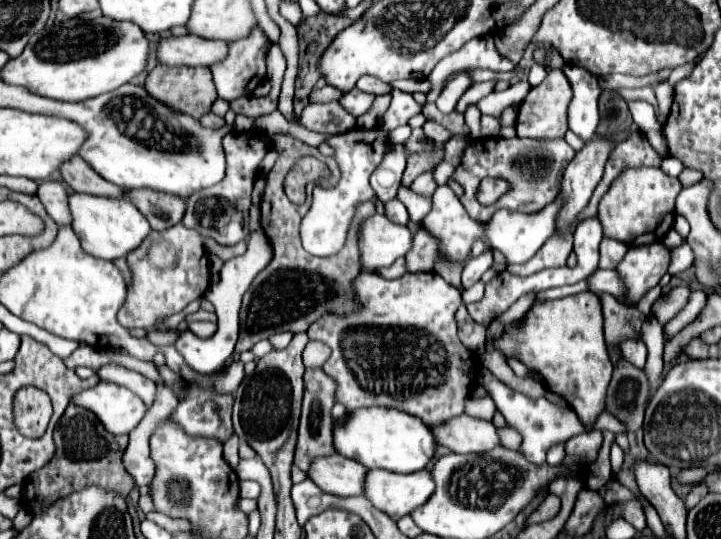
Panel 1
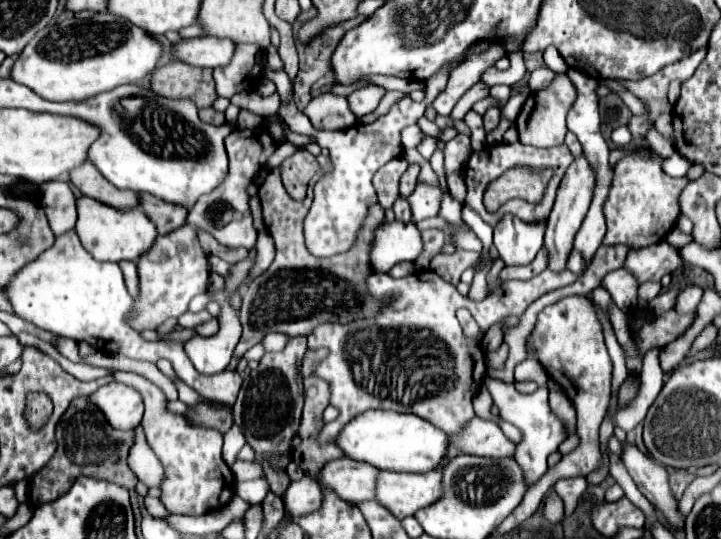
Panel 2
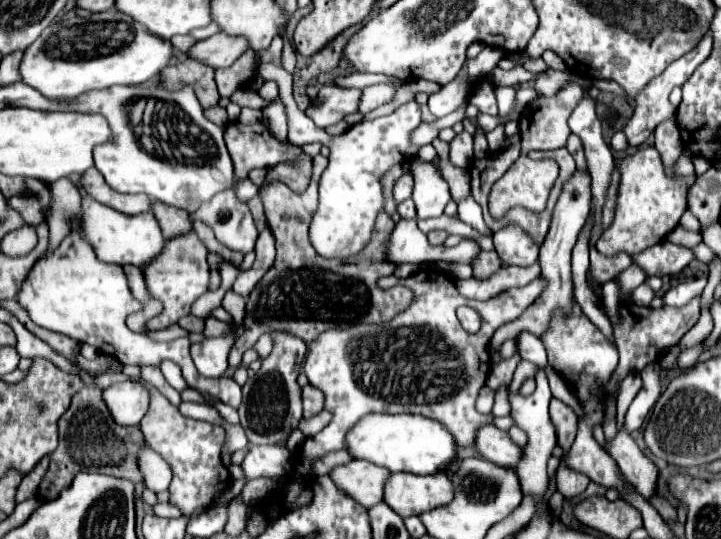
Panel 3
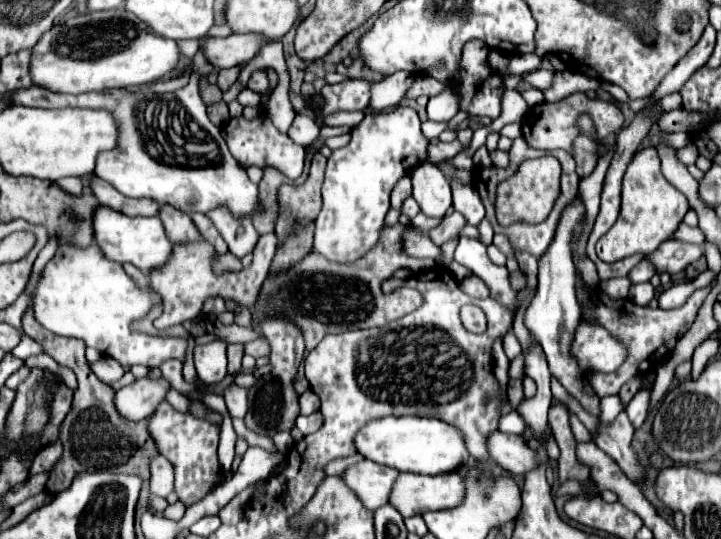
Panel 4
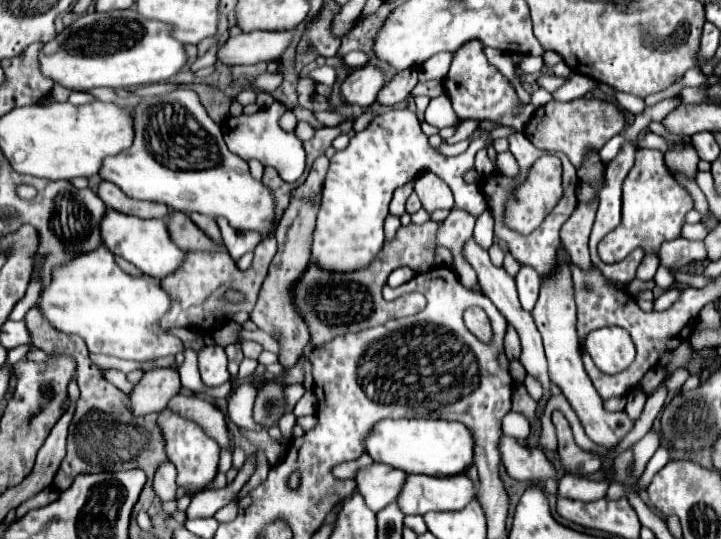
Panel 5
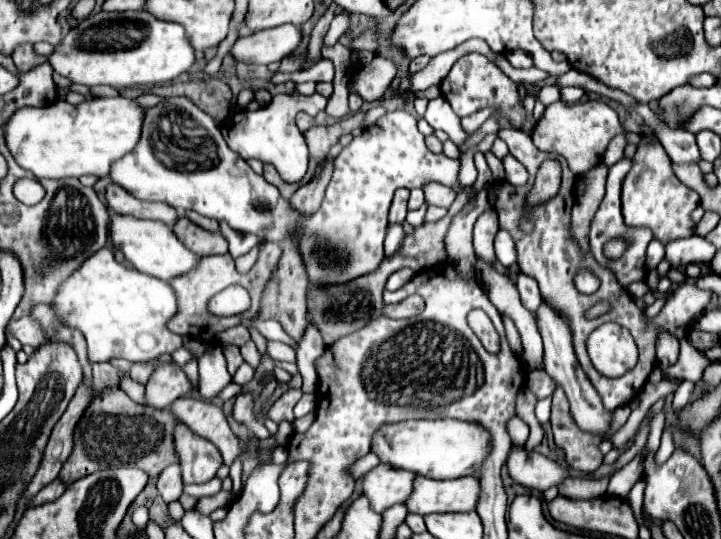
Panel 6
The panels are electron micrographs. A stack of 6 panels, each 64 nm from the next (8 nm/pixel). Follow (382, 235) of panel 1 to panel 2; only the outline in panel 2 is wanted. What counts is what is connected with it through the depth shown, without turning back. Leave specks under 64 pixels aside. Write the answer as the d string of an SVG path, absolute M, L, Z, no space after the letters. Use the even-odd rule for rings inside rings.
M386 222L374 232L372 264L376 272L388 272L398 262L414 262L424 252L420 230L414 222Z

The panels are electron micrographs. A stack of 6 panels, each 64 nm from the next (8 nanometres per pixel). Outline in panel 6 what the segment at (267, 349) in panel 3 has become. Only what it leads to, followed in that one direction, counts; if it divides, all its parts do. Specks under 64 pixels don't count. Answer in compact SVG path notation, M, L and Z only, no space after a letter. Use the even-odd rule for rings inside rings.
M250 340L248 344L244 344L244 346L240 348L240 352L242 352L244 362L248 362L252 368L258 368L258 364L260 364L260 354L258 354L258 350L256 350L256 346L254 346L252 340Z

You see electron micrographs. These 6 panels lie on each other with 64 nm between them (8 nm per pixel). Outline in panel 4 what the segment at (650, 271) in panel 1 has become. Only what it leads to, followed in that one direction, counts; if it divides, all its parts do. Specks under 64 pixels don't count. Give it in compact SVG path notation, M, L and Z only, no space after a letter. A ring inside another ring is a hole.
M666 240L660 244L660 248L646 258L652 258L658 274L668 272L668 274L678 274L682 272L688 264L700 260L704 256L704 248L700 244L688 244L682 240Z

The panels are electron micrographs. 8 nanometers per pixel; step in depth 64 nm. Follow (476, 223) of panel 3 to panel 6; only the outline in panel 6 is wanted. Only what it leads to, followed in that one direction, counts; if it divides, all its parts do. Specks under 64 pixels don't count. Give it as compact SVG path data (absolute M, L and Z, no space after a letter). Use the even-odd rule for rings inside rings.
M176 96L176 98L166 98L162 104L154 108L148 108L148 116L144 120L144 134L140 138L140 144L136 146L136 152L116 160L116 164L112 164L110 178L140 200L160 200L174 206L180 214L184 210L194 210L218 222L224 220L238 232L256 234L260 242L280 244L286 238L292 238L306 266L306 278L310 288L326 288L326 286L348 284L360 276L374 272L380 266L384 258L388 208L398 188L410 190L410 188L422 188L428 182L440 182L460 192L464 188L458 186L456 178L458 168L460 160L428 152L428 148L424 146L424 136L418 132L416 118L412 114L408 114L406 110L394 110L382 116L370 128L366 128L362 136L356 136L346 148L342 148L342 152L334 160L334 176L326 188L326 196L322 200L320 210L310 216L302 216L290 206L288 200L282 198L276 186L268 184L264 176L254 174L252 168L248 168L248 164L226 146L220 128L212 116L202 112L188 98ZM316 236L328 236L328 240L336 244L336 252L340 252L340 258L344 260L336 260L336 264L320 264L320 260L316 260L316 252L312 252L312 248L316 248Z

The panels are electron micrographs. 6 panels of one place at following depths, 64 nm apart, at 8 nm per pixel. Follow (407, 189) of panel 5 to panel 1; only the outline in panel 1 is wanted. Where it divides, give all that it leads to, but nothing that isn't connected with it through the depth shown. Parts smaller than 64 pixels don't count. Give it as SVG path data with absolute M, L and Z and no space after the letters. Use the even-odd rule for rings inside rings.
M432 144L432 148L424 154L412 154L408 158L408 166L404 170L404 176L402 176L402 186L404 188L410 188L414 178L418 178L422 172L430 170L436 166L436 162L440 162L444 156L442 150L436 150L436 144Z

